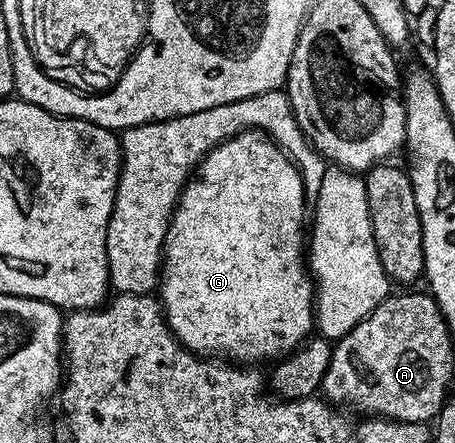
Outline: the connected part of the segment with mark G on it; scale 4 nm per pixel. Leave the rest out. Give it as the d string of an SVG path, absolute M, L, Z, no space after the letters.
M243 131L240 135L219 143L204 157L195 168L190 179L179 194L179 202L171 214L171 224L163 242L163 261L161 264L161 282L157 287L157 295L161 300L163 314L167 316L167 325L171 334L187 348L203 357L211 357L220 351L220 356L231 361L246 361L248 364L258 364L258 359L278 360L286 357L300 346L312 334L315 321L315 291L313 279L305 262L305 223L303 227L303 210L309 207L309 200L303 195L303 178L299 170L287 154L281 150L270 135L261 131Z

